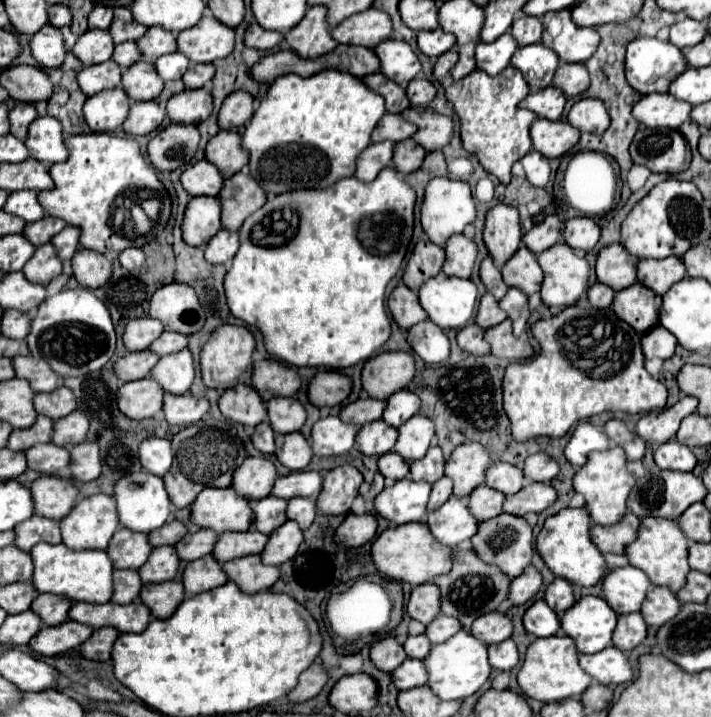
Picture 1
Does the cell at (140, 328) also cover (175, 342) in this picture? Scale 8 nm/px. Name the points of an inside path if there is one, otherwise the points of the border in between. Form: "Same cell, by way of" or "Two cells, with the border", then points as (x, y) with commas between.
Two cells, with the border (149, 348), (150, 344), (153, 343), (155, 339), (158, 339), (166, 330)

